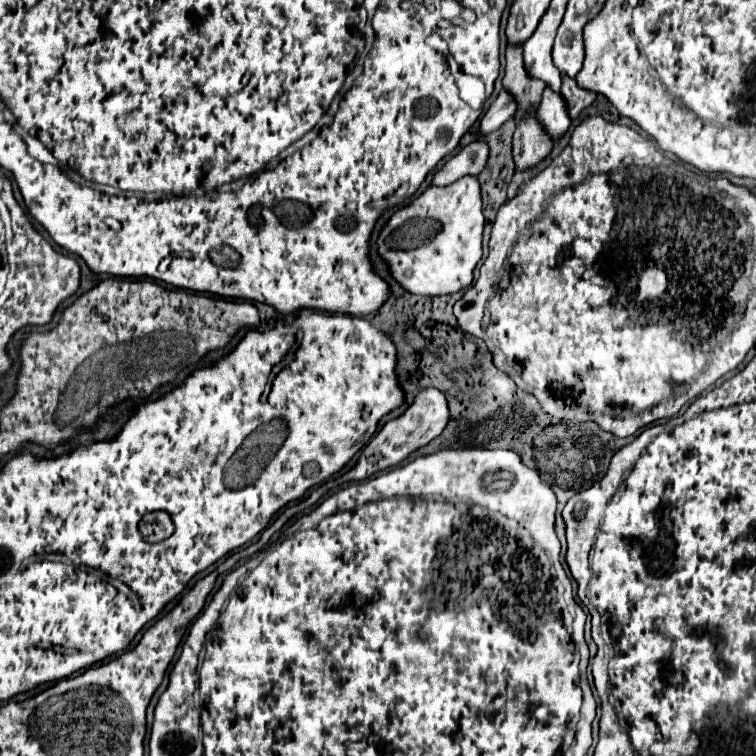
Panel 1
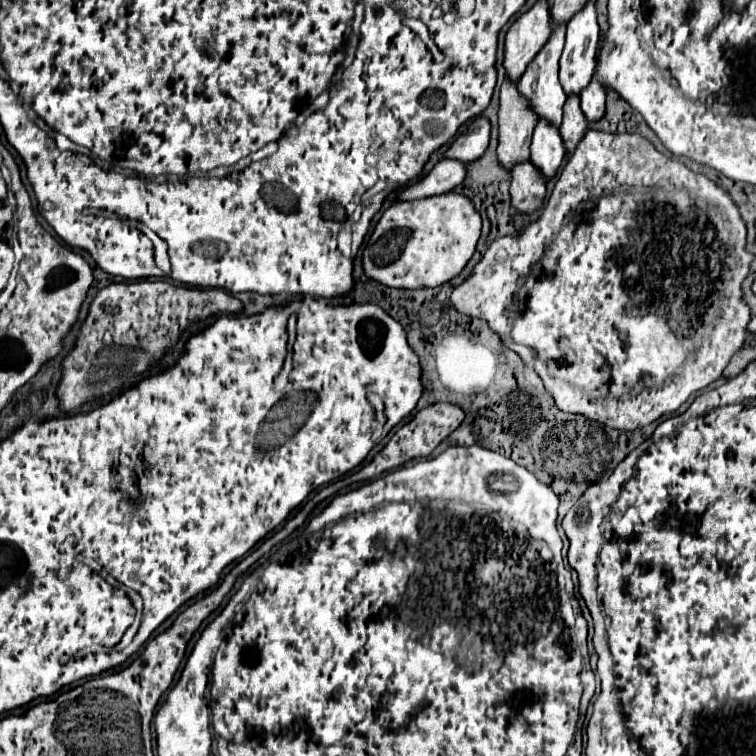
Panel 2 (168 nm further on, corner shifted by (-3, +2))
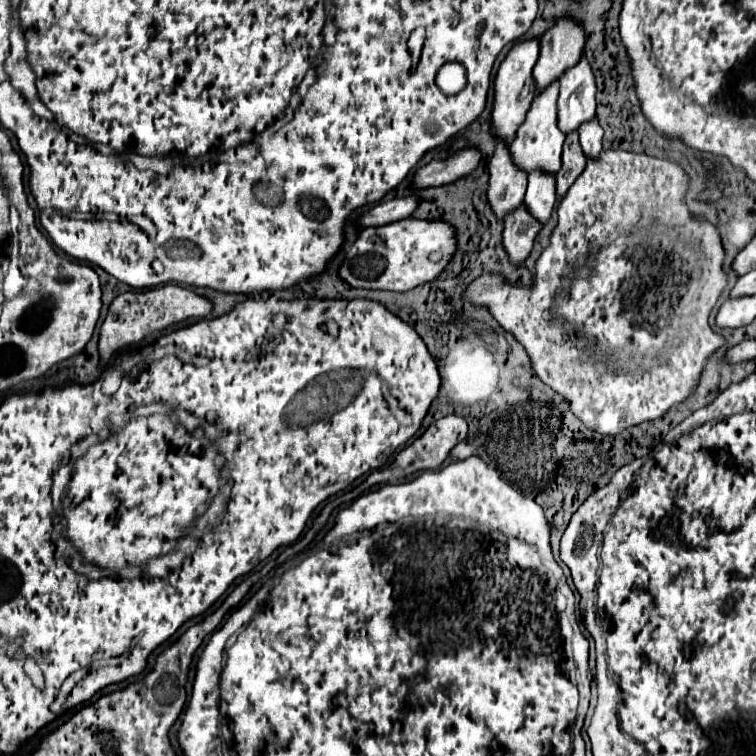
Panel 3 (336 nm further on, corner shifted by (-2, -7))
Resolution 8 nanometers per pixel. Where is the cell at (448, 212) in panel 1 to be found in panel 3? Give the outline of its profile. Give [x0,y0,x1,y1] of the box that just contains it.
[339,219,455,291]

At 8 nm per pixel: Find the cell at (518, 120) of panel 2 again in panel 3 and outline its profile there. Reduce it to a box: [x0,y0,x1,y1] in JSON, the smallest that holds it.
[487,143,527,223]

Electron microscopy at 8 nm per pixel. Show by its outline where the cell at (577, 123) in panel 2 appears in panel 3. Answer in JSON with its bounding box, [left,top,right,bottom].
[555,133,587,199]

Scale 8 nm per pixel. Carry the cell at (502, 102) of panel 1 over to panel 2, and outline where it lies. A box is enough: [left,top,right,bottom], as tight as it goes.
[446,116,490,162]

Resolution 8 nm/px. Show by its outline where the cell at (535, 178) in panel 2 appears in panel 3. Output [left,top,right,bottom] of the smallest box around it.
[503,205,541,267]

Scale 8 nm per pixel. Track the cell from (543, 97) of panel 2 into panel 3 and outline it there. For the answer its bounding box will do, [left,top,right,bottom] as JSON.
[511,81,565,175]

